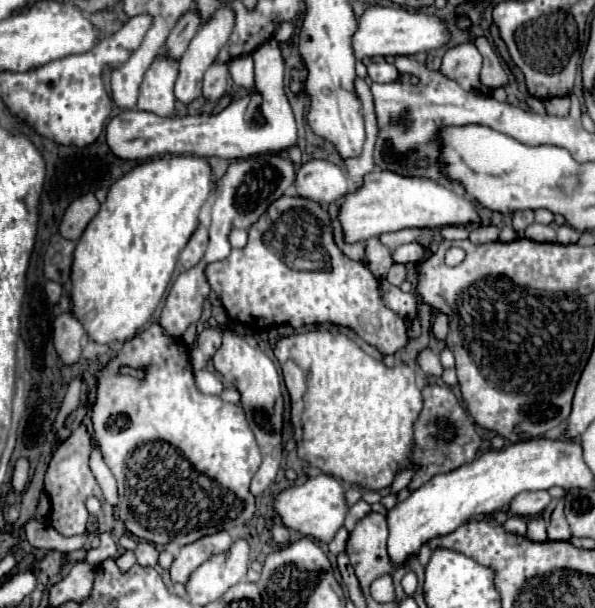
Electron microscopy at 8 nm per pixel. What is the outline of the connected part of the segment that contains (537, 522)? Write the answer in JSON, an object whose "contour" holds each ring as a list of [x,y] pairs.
{"contour":[[[537,517],[527,523],[527,537],[531,541],[545,541],[547,539],[547,521],[543,517]]]}

